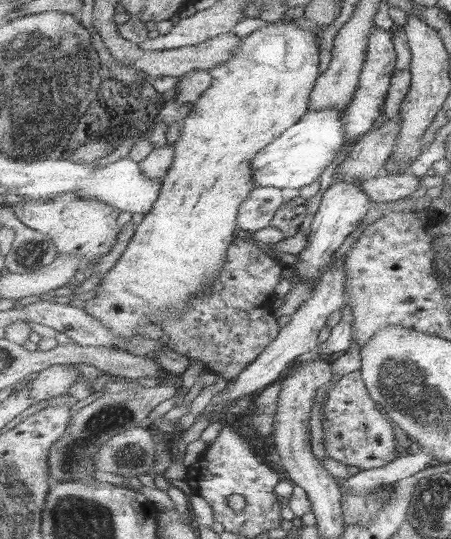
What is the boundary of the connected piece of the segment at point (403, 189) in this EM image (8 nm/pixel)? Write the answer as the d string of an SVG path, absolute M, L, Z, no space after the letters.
M385 173L383 176L362 180L361 186L371 201L389 203L405 199L421 189L421 178L411 173Z

